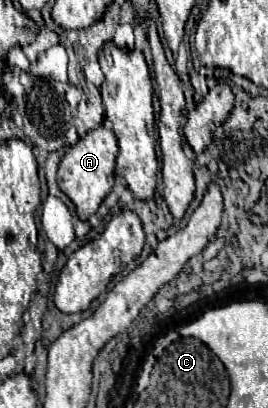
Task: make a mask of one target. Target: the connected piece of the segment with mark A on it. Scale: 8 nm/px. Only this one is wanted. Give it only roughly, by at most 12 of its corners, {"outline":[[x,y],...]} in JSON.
{"outline":[[97,126],[61,158],[57,184],[81,220],[115,182],[117,138]]}

